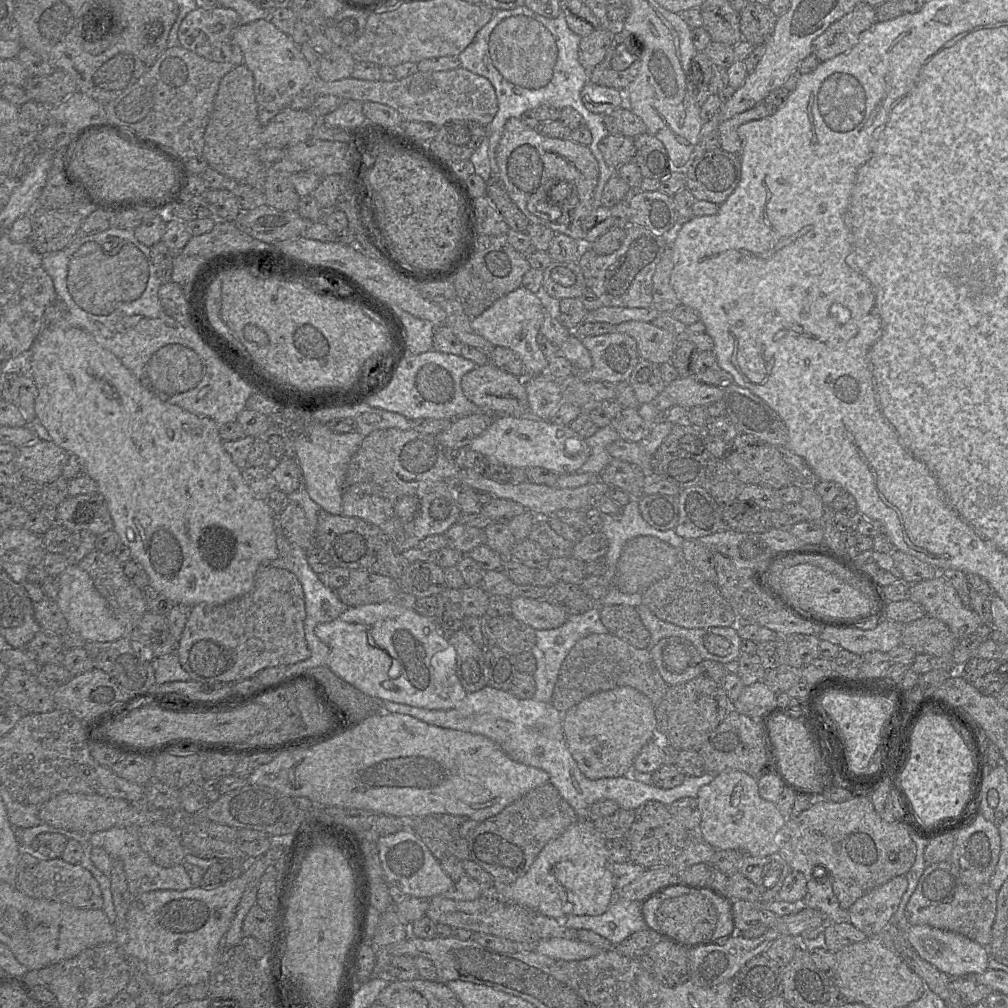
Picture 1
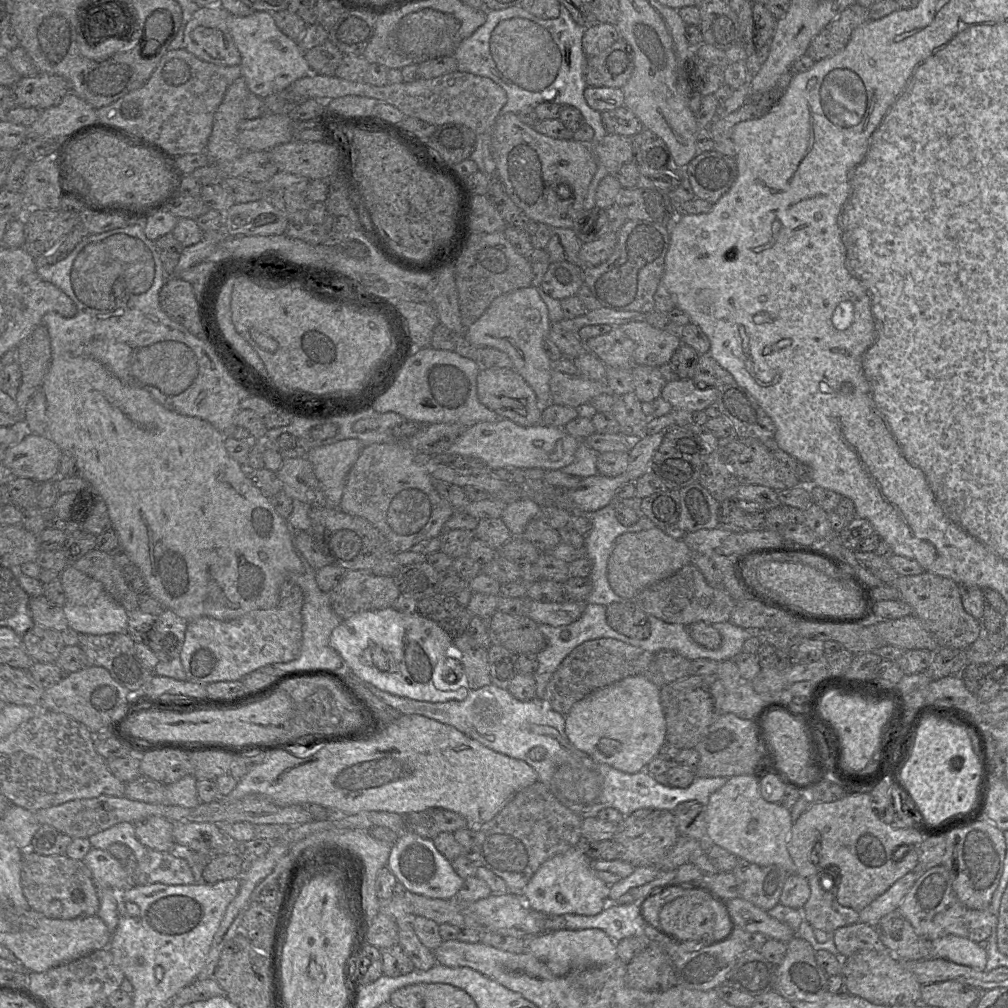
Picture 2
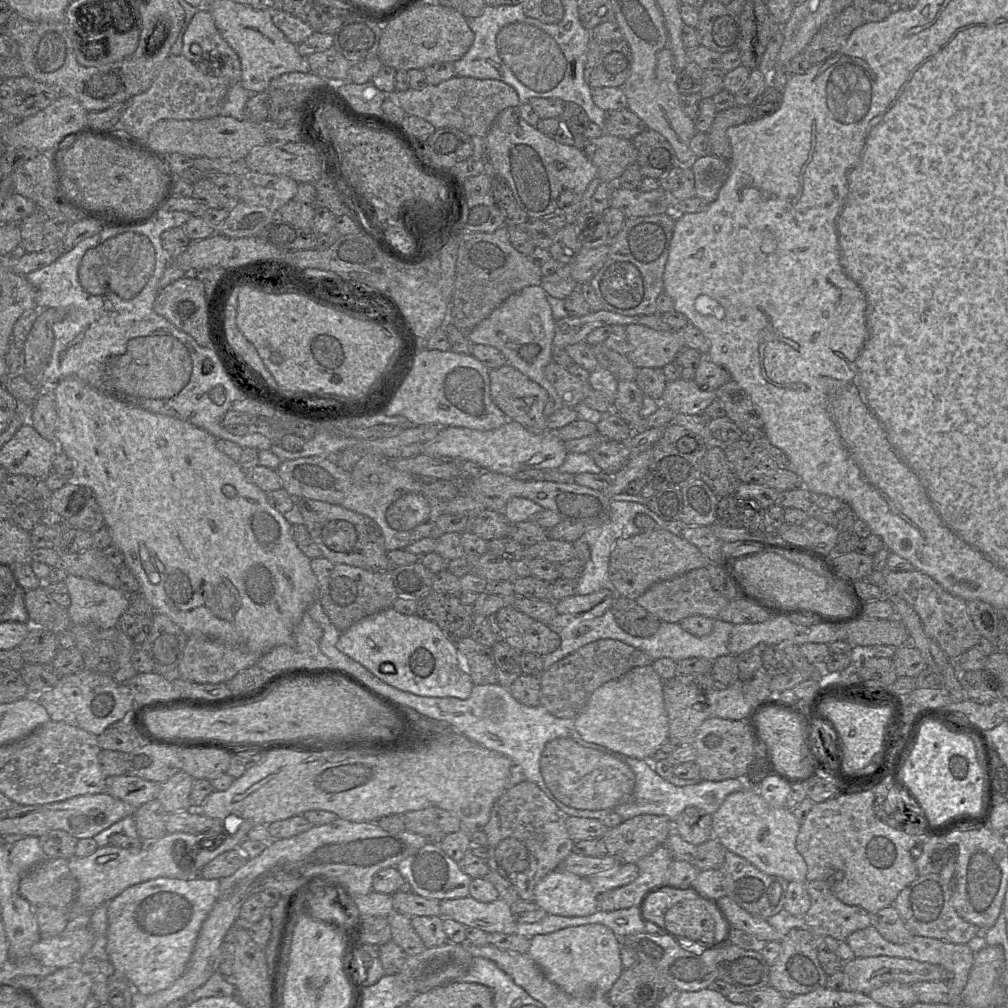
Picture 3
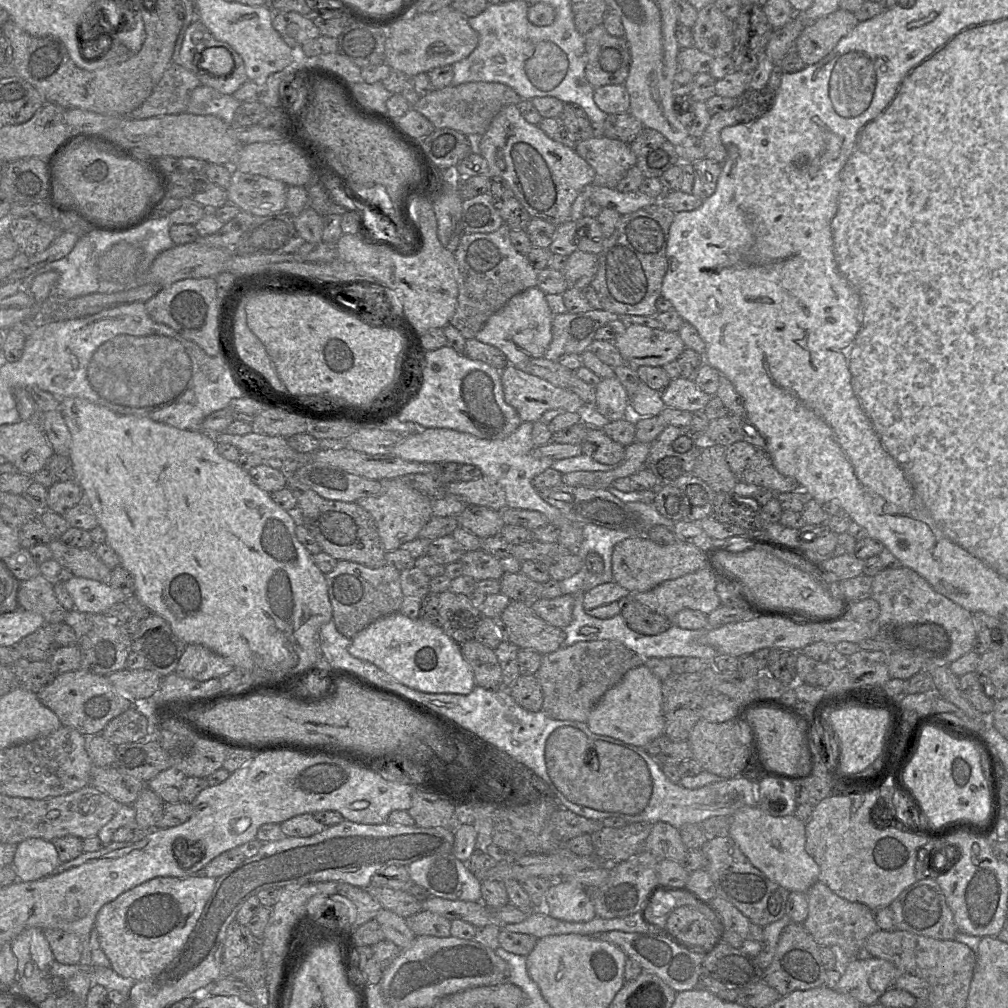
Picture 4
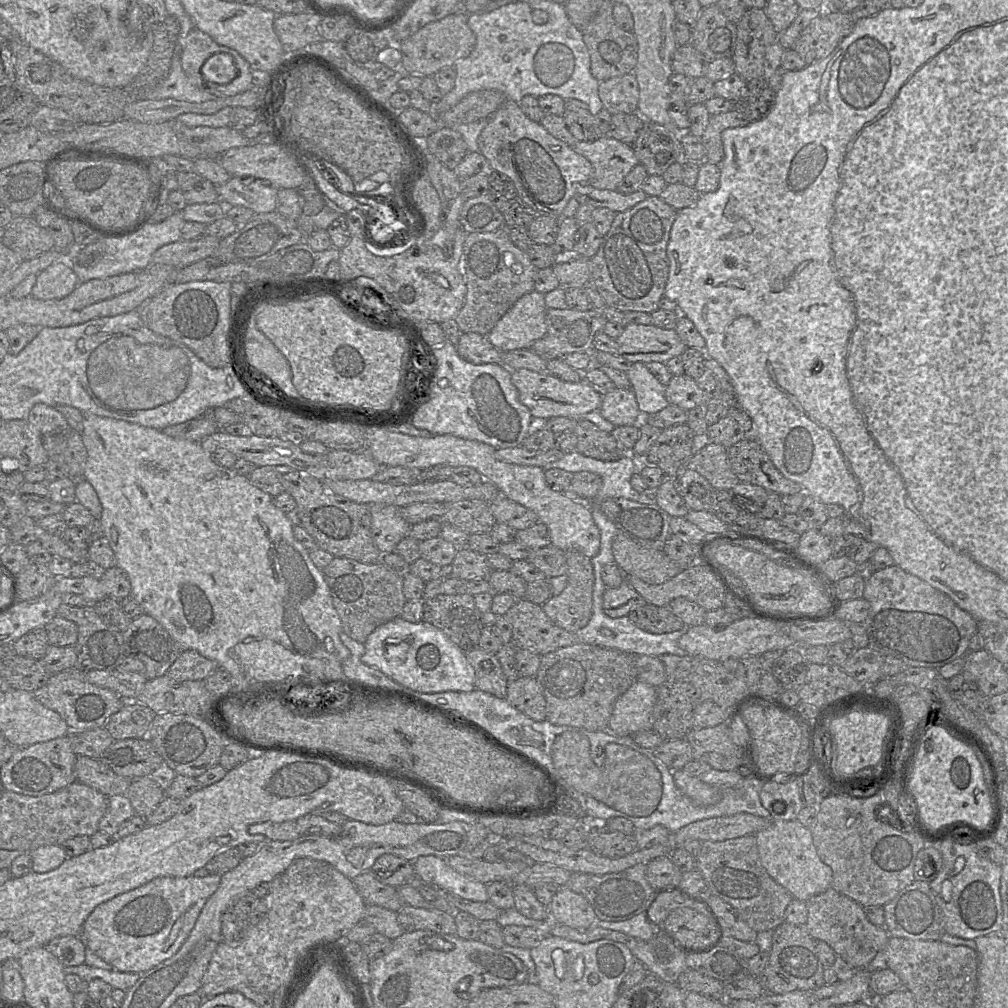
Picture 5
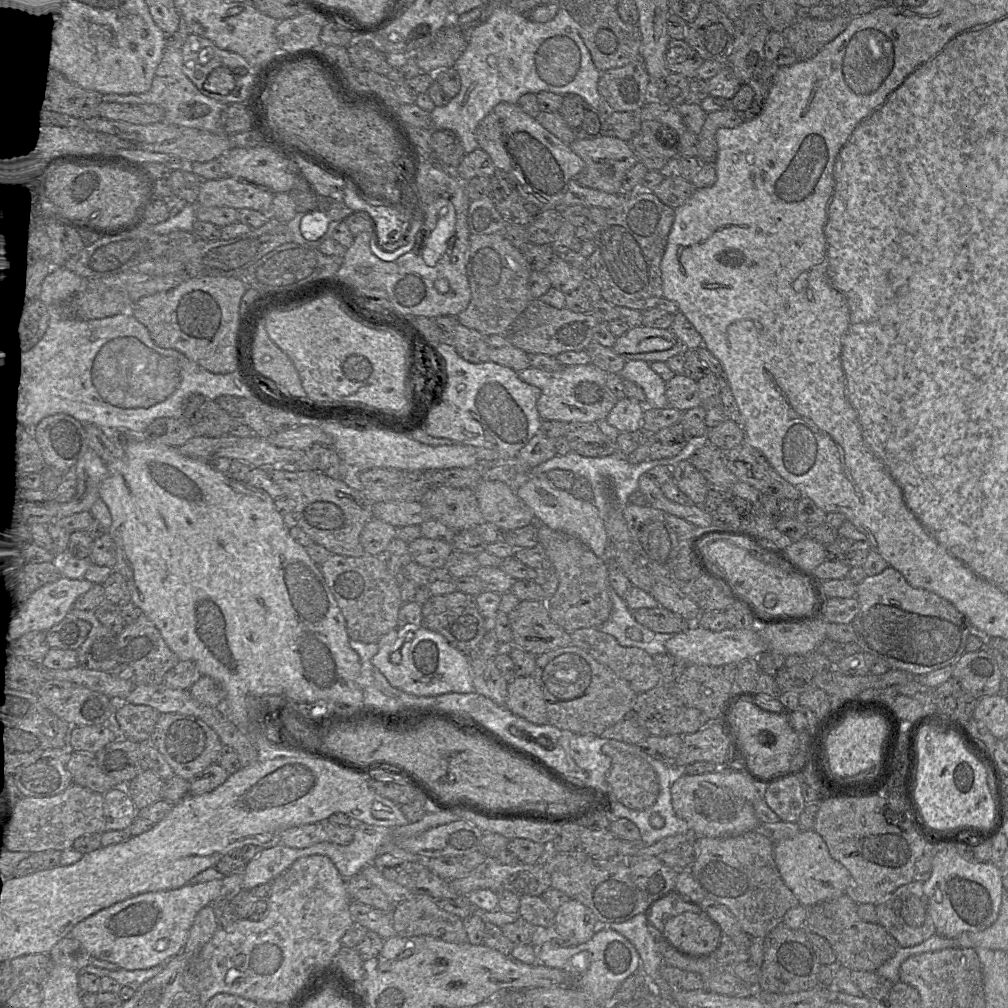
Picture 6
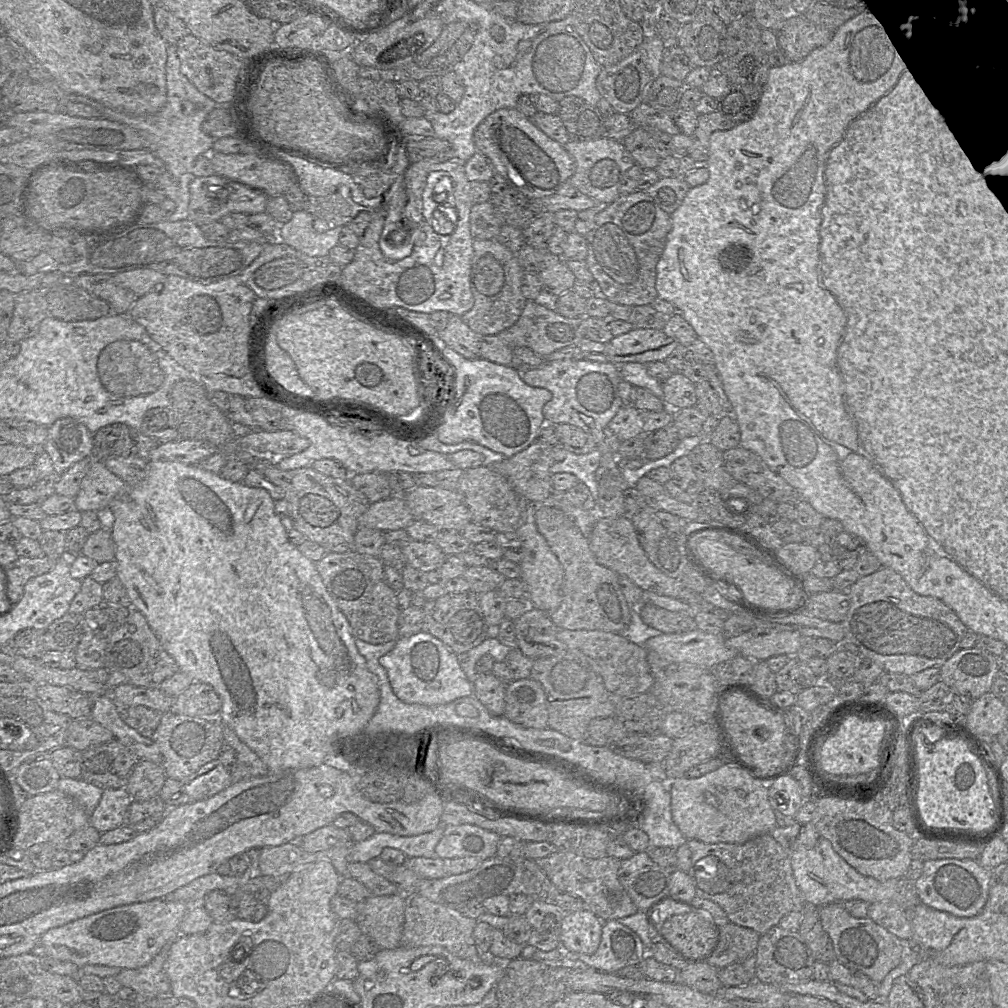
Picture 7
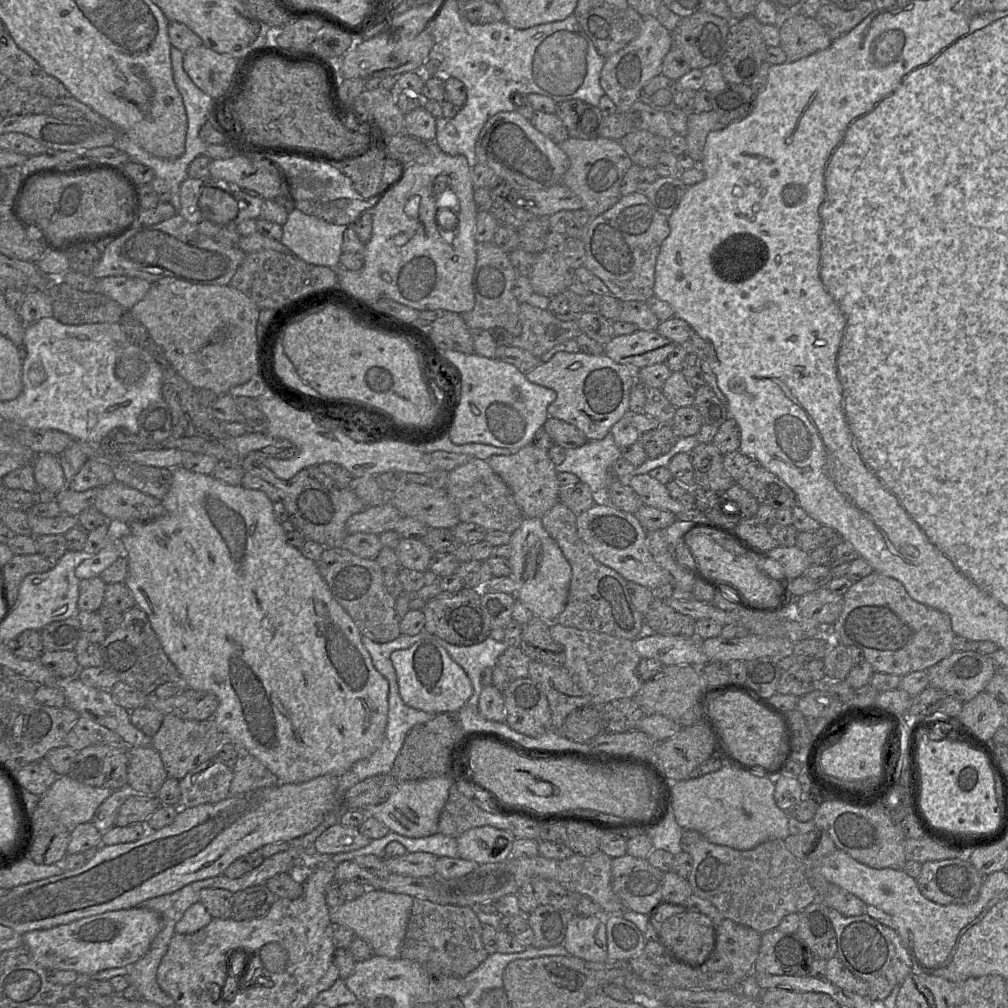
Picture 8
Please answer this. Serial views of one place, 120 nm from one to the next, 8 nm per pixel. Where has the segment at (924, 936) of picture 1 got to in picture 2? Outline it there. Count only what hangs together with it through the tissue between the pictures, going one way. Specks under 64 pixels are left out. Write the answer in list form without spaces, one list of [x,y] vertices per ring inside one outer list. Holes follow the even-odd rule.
[[[944,936],[931,941],[937,958],[983,971],[987,963],[987,952],[978,943],[960,936]]]

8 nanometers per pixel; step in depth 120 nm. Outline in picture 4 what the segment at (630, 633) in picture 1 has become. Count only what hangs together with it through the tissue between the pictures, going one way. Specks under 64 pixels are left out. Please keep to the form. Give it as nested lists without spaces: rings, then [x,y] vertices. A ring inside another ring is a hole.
[[[637,600],[625,604],[620,614],[631,630],[642,635],[657,635],[672,625],[672,620],[656,613]]]

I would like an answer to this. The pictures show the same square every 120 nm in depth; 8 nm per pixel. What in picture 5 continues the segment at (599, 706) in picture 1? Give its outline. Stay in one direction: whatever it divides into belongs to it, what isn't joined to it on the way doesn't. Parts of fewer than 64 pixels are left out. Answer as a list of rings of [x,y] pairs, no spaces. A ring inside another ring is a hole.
[[[640,680],[635,681],[616,700],[607,730],[617,736],[632,736],[639,731],[653,730],[656,688]]]

